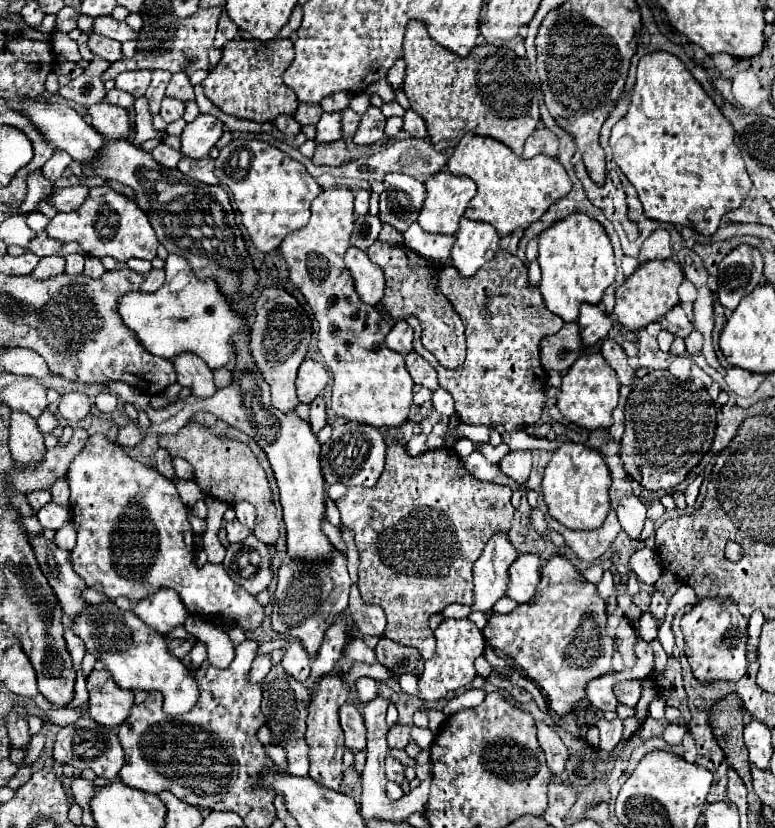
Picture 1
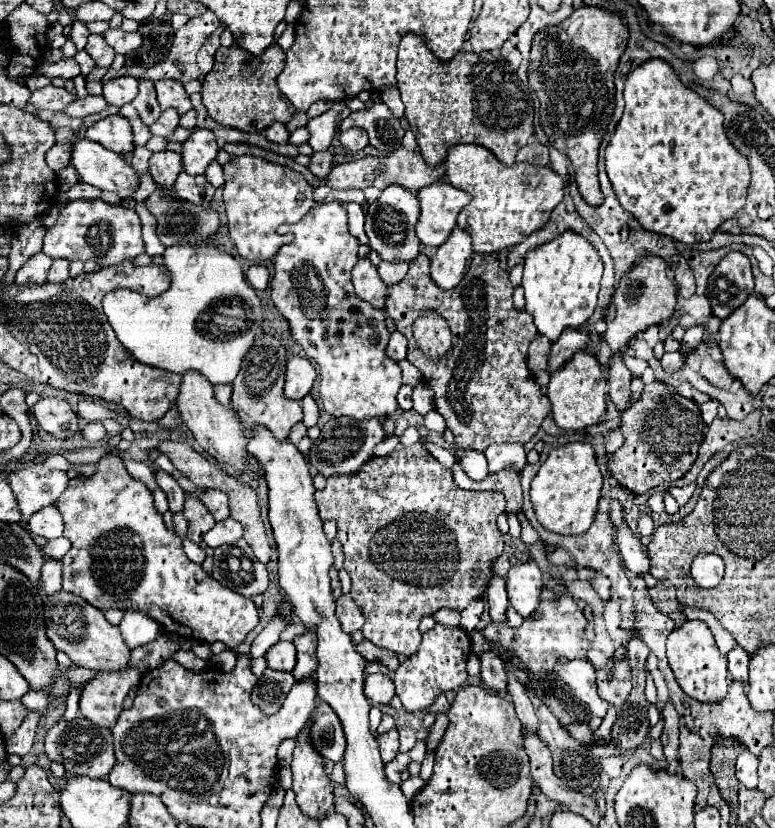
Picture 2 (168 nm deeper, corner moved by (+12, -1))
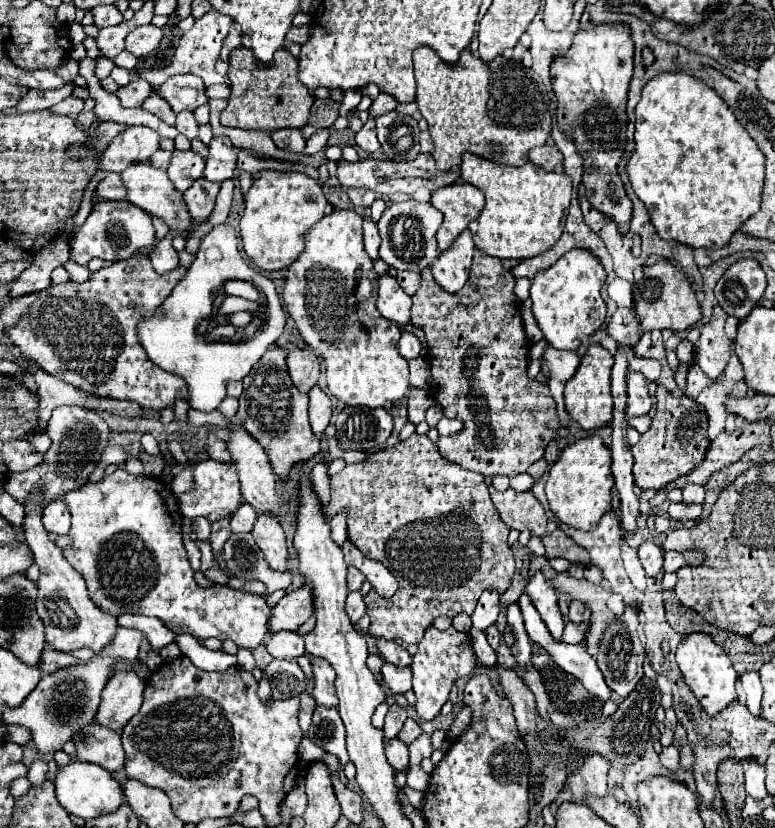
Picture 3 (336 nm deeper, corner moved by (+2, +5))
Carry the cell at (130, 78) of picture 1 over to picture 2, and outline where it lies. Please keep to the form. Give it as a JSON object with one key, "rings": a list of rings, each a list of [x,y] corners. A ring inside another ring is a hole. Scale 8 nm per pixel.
{"rings":[[[116,77],[104,83],[104,99],[108,105],[122,107],[126,103],[132,103],[132,99],[138,95],[138,81],[132,77]]]}

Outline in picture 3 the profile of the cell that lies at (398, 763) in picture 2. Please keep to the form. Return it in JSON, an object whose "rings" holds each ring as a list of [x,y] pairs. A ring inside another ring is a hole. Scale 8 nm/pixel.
{"rings":[[[422,733],[412,745],[408,745],[410,749],[410,767],[420,765],[422,759],[432,755],[432,745],[430,745],[430,733]]]}

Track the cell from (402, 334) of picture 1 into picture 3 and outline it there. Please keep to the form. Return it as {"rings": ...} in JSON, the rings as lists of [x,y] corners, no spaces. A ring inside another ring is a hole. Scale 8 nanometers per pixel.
{"rings":[[[404,331],[402,337],[400,337],[400,341],[398,341],[398,351],[400,351],[400,355],[402,355],[404,359],[408,359],[408,361],[414,359],[414,357],[418,357],[420,351],[422,351],[420,339],[418,339],[416,335]]]}

